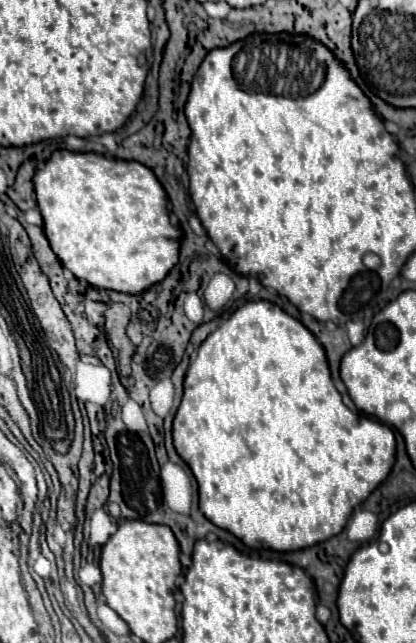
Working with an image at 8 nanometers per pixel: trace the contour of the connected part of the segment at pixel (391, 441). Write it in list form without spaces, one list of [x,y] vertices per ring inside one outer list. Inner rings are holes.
[[[248,301],[242,307],[238,307],[232,317],[222,323],[214,333],[208,335],[208,339],[200,345],[196,359],[190,363],[186,379],[184,379],[184,397],[178,407],[178,413],[174,417],[174,447],[178,455],[190,465],[196,481],[198,481],[198,493],[200,493],[200,511],[218,527],[234,533],[244,545],[260,549],[274,549],[274,551],[298,551],[306,549],[310,545],[316,545],[320,541],[326,541],[332,535],[338,535],[344,527],[352,511],[388,477],[394,461],[396,461],[396,439],[392,429],[372,417],[358,415],[350,411],[338,389],[334,387],[326,351],[322,343],[314,337],[310,329],[306,329],[298,319],[288,315],[282,307],[270,303],[270,301]]]

